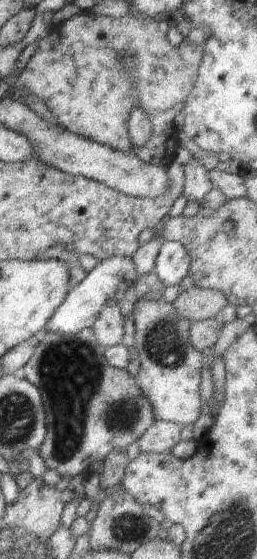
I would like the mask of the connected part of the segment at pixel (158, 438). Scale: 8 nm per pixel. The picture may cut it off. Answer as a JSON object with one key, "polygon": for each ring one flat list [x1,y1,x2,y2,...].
{"polygon":[[156,420,138,439,141,452,169,453,181,441,182,426,178,423]]}

